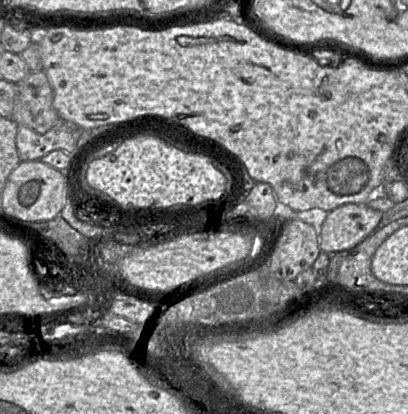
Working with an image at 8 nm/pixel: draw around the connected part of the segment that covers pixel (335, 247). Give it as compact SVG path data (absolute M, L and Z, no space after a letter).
M344 204L331 212L321 226L319 247L326 254L351 249L378 227L383 212L366 204Z

